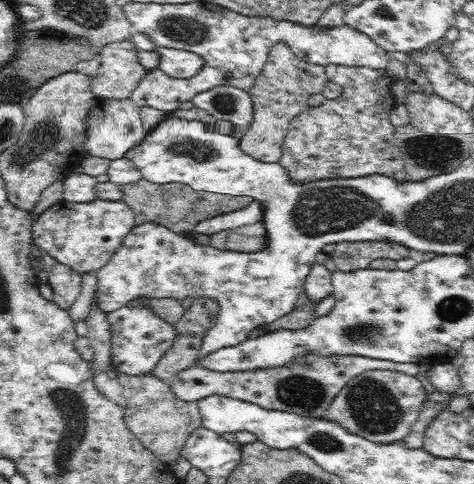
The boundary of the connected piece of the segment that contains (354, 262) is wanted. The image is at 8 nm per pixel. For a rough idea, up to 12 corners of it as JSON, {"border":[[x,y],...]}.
{"border":[[339,242],[329,256],[335,270],[368,268],[382,257],[408,258],[396,243]]}

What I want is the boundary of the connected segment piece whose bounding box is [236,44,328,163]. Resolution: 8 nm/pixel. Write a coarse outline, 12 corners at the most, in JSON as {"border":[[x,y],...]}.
{"border":[[272,46],[247,90],[240,150],[276,163],[289,122],[328,81],[325,66]]}

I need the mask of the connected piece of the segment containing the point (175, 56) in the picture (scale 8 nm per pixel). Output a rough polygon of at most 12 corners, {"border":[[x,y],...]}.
{"border":[[156,47],[159,68],[172,78],[192,78],[200,56]]}

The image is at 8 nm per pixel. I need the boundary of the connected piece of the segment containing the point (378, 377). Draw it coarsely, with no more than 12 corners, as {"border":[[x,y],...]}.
{"border":[[415,375],[355,376],[326,418],[377,443],[408,436],[426,401]]}

